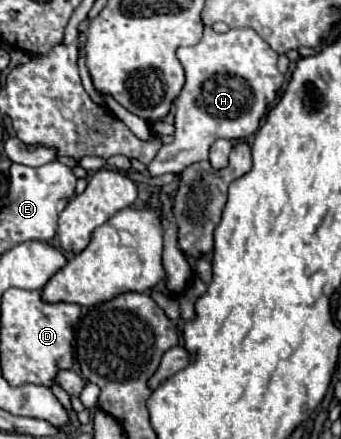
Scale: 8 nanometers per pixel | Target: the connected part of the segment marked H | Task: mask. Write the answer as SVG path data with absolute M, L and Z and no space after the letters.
M205 27L203 37L197 45L177 49L177 59L185 69L187 81L183 85L183 91L175 99L177 115L173 141L169 145L163 145L149 165L149 173L153 177L165 173L181 173L191 163L205 161L209 157L209 147L215 139L223 137L229 141L237 141L255 133L261 123L261 117L277 99L277 93L285 81L285 77L277 69L277 53L253 29L229 29L227 33L215 33L211 27Z

